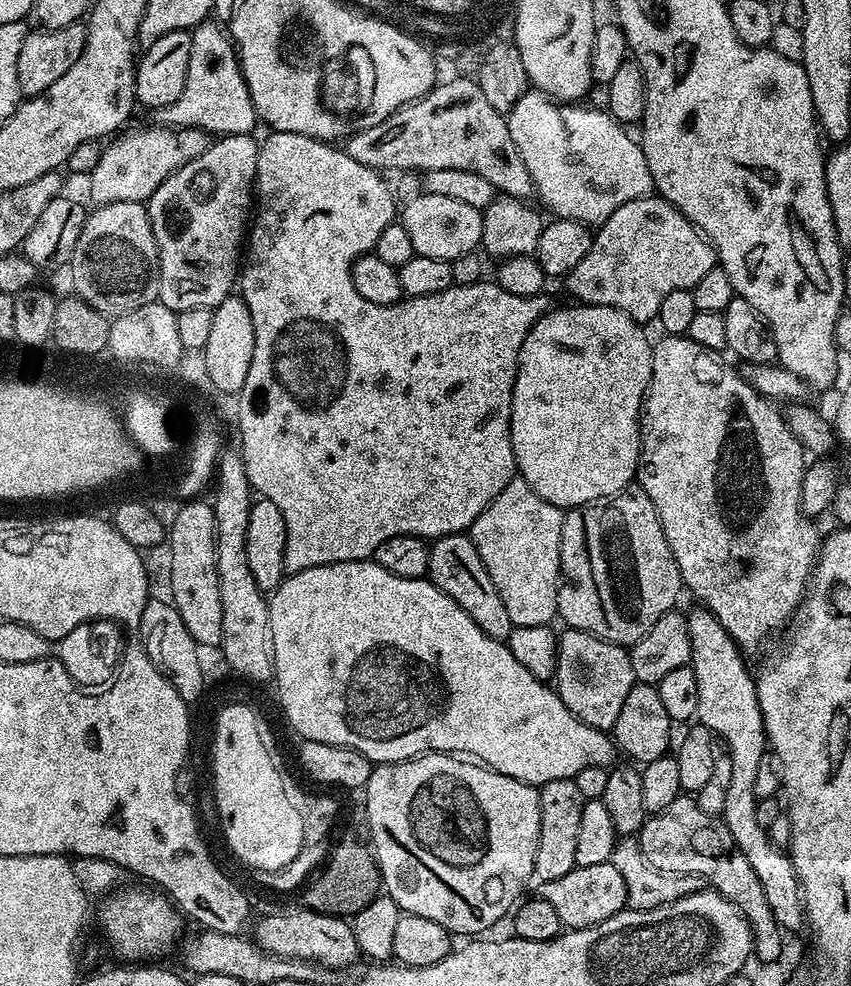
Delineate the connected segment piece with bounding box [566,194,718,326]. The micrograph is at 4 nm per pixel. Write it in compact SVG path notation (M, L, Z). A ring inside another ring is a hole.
M649 194L618 206L618 210L614 210L614 214L610 214L610 218L606 218L595 229L586 258L582 258L582 262L578 262L578 266L568 272L566 283L573 301L610 306L644 326L647 320L656 320L662 298L666 298L666 294L674 290L690 290L717 264L716 251L700 235L700 231L673 204L661 200L659 195Z

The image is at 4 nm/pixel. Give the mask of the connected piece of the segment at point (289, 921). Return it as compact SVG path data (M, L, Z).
M303 906L297 908L297 912L276 912L273 916L262 917L256 924L254 935L257 947L271 956L285 956L287 960L312 960L333 970L351 969L356 956L361 955L354 942L351 923L338 916L312 912Z

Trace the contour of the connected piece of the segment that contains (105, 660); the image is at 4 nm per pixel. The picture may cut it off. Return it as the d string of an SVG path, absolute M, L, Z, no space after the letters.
M94 620L86 622L74 628L71 632L64 635L60 641L55 643L53 648L52 642L48 639L41 638L39 635L32 636L32 646L28 642L20 642L16 650L28 652L24 656L24 661L40 661L53 653L64 665L69 677L82 688L98 688L111 681L115 673L116 665L122 654L122 643L120 644L121 629L117 623L108 620Z

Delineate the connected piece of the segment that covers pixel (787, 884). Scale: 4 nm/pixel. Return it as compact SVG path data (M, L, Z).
M696 606L693 612L687 613L688 629L690 630L690 646L692 647L692 663L690 667L698 678L698 710L696 716L699 723L702 723L711 730L713 737L724 739L724 744L728 747L728 786L724 791L724 809L722 819L730 830L734 842L746 854L746 862L754 866L754 874L758 874L758 882L764 891L766 902L774 914L777 924L781 929L804 928L806 917L804 914L804 898L800 891L800 880L796 876L796 871L792 865L792 857L787 851L775 848L770 842L768 833L762 825L758 824L755 814L758 799L754 792L754 782L758 775L759 763L766 751L768 736L764 732L764 719L762 710L758 706L758 694L756 693L756 682L753 673L748 673L748 668L744 665L745 653L739 644L732 639L732 636L724 627L722 622L713 612L708 611L703 606Z

